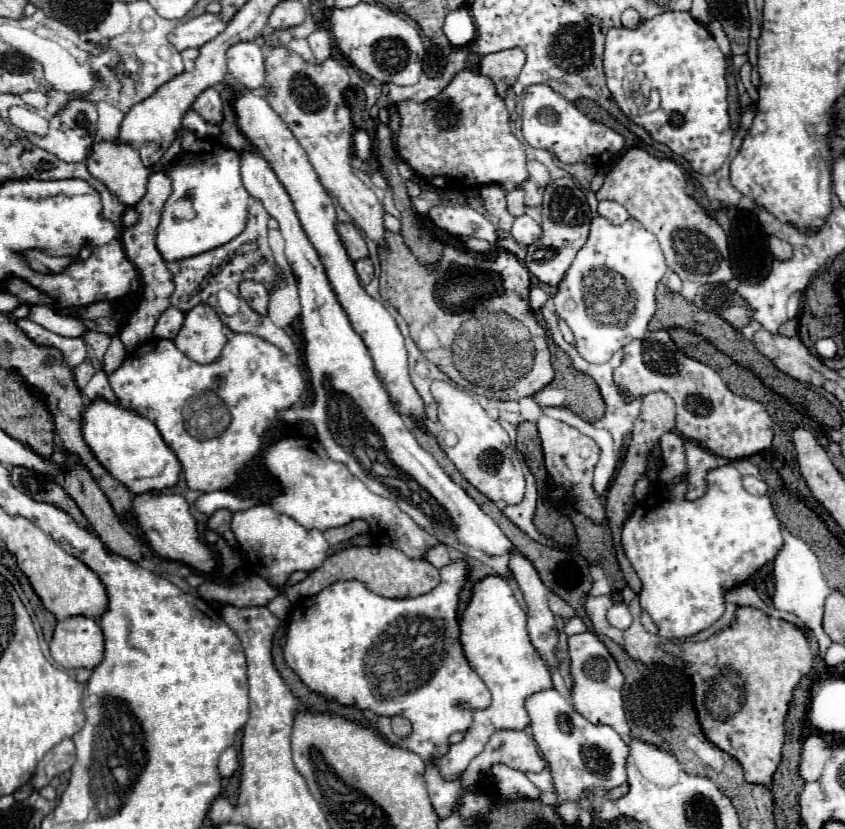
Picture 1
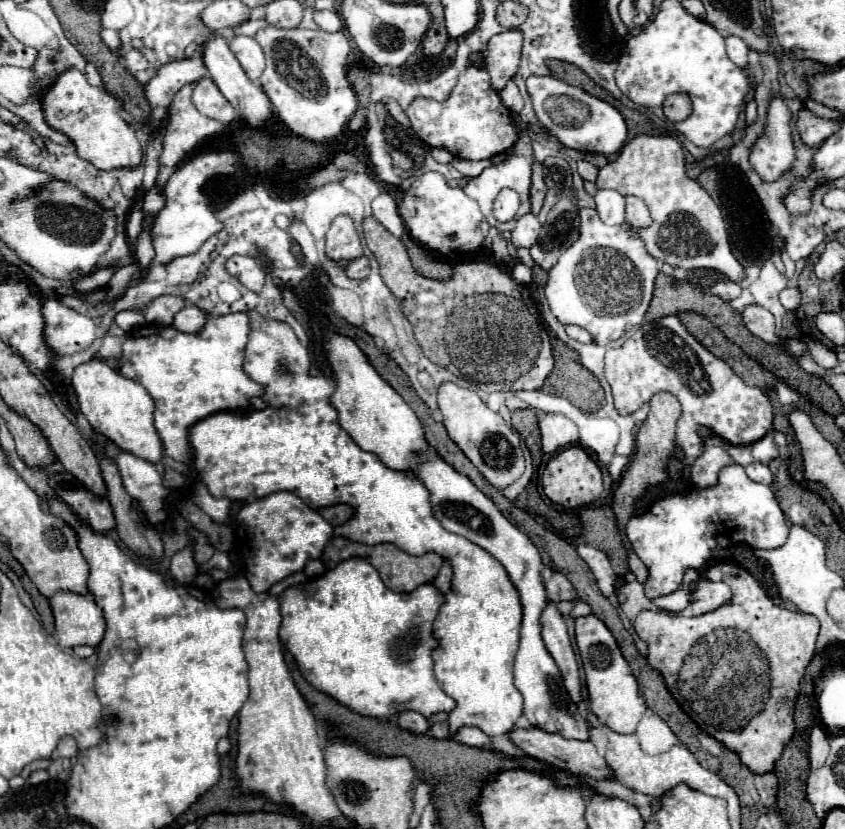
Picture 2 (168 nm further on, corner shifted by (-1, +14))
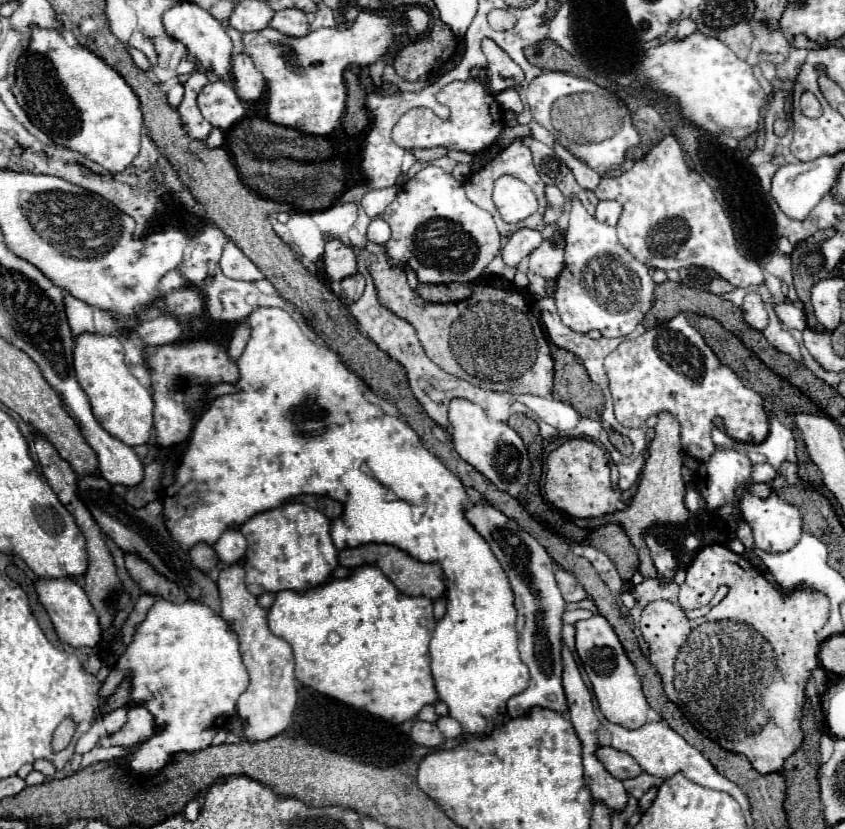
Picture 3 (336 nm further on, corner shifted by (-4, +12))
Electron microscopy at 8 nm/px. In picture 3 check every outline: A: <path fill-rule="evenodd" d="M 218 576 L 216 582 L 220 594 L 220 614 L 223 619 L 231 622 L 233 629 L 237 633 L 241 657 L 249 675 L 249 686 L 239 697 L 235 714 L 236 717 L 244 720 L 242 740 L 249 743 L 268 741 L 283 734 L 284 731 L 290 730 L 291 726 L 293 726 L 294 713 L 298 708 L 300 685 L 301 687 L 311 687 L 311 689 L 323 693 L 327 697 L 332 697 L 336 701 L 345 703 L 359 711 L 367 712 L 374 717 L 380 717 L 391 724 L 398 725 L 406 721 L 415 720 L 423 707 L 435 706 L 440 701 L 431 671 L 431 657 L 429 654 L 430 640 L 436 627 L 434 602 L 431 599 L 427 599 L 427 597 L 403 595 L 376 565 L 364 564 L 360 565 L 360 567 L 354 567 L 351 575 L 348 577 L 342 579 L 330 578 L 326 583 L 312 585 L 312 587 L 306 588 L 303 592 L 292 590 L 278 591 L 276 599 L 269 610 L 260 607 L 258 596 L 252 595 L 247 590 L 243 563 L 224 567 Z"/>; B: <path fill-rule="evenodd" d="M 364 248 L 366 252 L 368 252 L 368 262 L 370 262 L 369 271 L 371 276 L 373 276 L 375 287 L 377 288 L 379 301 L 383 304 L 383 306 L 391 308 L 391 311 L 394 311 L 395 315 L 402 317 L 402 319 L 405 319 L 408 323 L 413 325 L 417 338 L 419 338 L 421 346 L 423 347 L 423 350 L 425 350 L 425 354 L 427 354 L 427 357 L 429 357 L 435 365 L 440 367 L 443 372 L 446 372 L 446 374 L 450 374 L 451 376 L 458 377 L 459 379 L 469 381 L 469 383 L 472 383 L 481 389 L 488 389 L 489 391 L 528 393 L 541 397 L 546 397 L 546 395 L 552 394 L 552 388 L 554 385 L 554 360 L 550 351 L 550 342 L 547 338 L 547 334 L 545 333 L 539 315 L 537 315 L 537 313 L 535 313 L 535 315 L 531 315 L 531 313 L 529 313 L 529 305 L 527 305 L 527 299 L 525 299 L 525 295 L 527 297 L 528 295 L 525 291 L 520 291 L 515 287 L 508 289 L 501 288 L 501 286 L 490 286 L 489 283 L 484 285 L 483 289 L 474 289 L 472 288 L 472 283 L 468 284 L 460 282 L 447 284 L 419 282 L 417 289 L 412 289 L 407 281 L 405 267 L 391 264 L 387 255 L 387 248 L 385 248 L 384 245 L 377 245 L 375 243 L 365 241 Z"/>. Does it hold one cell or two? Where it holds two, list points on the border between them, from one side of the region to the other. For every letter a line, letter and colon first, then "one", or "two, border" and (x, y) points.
A: two, border (268, 610), (268, 627), (282, 638), (292, 651), (293, 673), (299, 685)
B: two, border (472, 288), (468, 296), (449, 302), (427, 300), (416, 289)

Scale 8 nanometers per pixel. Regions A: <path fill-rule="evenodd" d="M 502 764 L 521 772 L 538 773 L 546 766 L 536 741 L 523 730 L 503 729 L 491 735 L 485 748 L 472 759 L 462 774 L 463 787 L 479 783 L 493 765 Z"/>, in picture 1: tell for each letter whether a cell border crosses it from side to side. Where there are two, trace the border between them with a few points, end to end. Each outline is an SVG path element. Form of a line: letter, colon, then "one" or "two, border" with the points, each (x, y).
A: one

